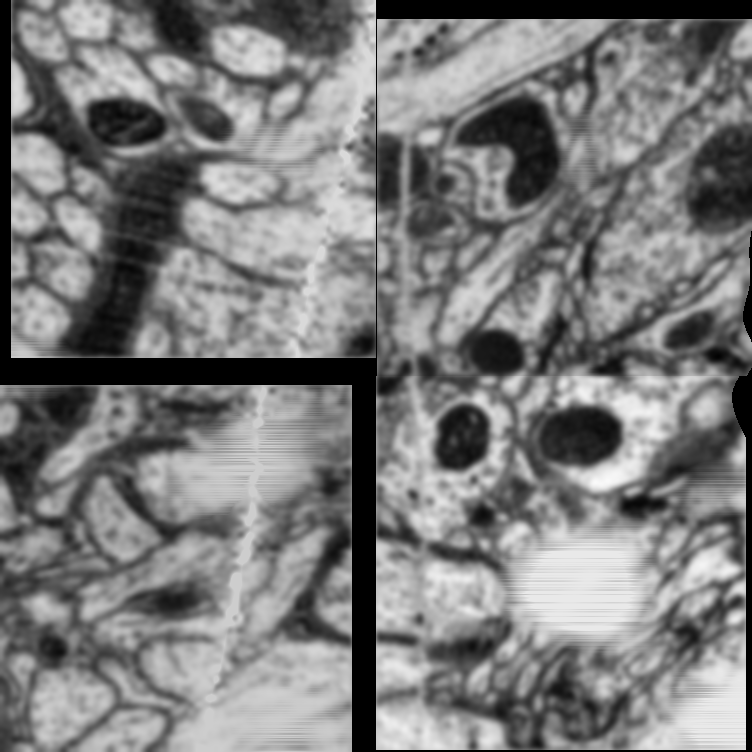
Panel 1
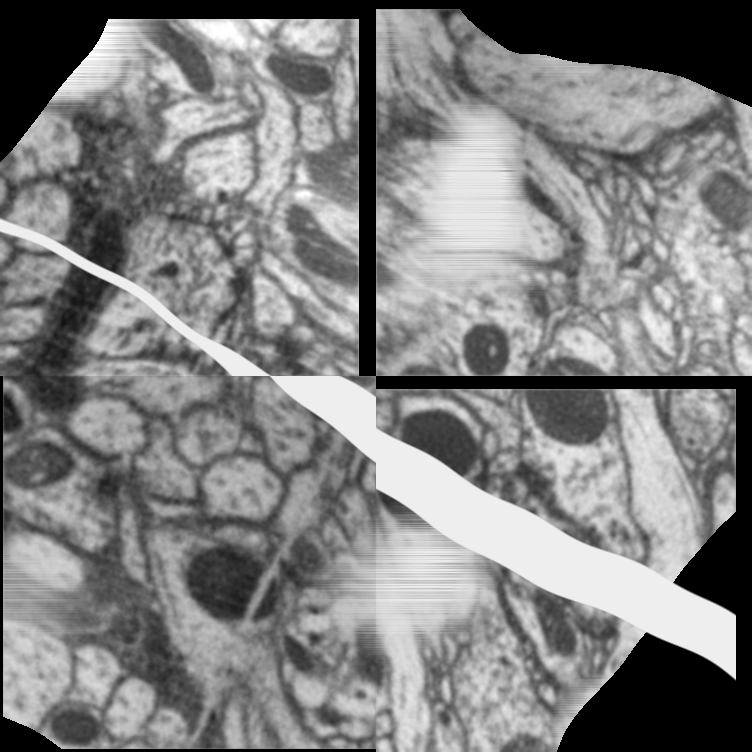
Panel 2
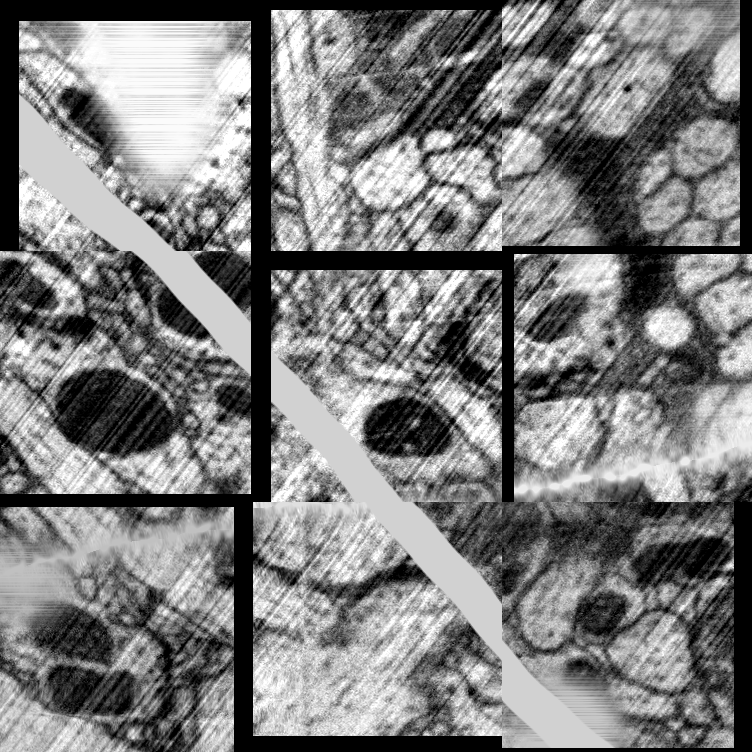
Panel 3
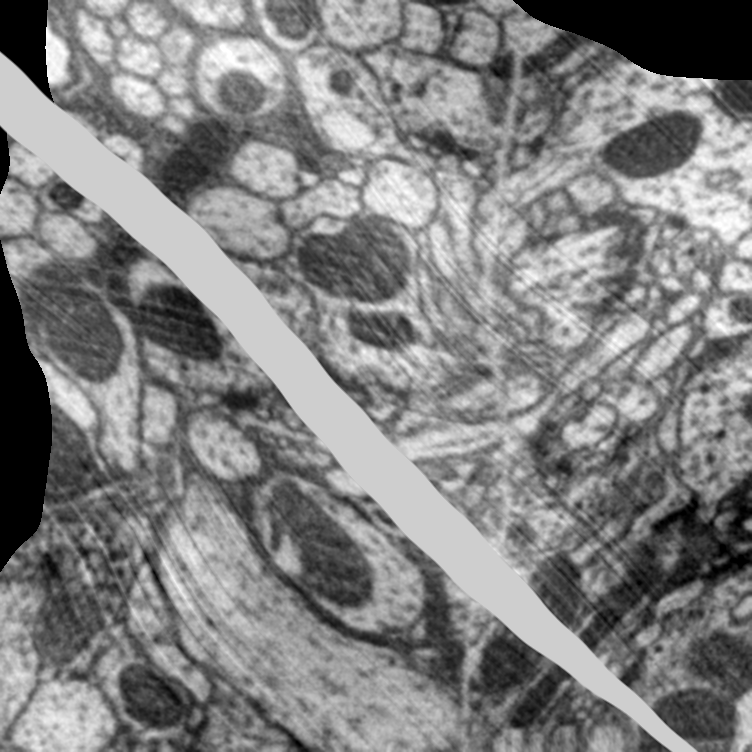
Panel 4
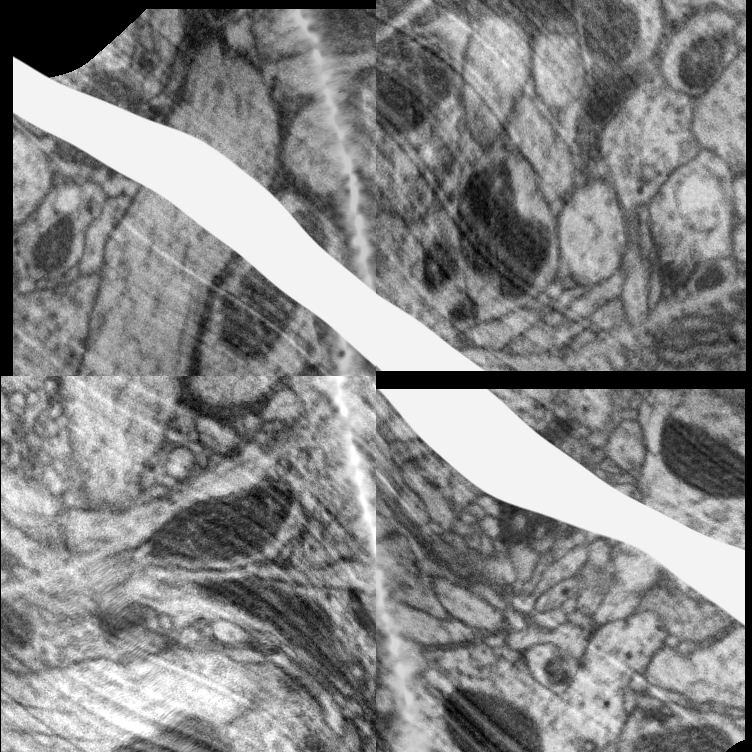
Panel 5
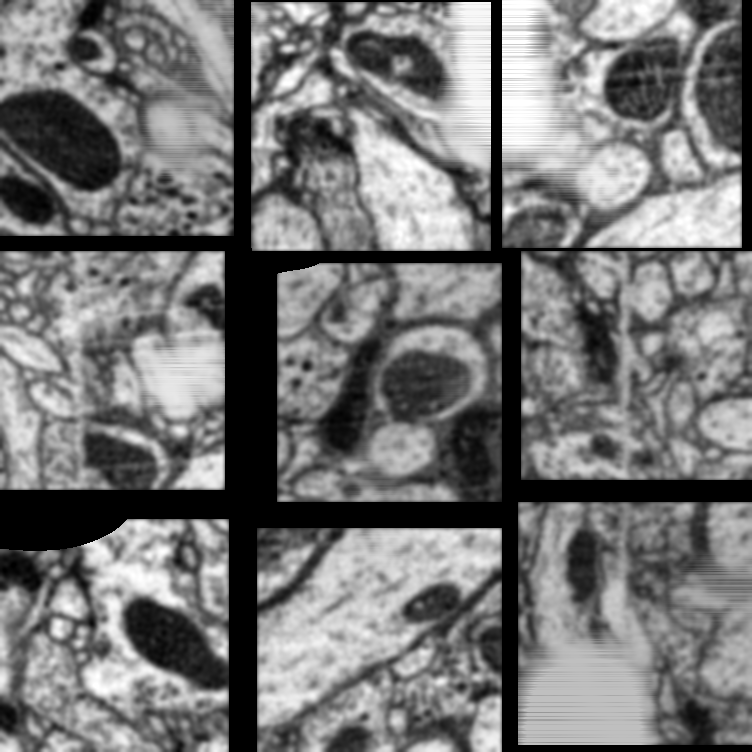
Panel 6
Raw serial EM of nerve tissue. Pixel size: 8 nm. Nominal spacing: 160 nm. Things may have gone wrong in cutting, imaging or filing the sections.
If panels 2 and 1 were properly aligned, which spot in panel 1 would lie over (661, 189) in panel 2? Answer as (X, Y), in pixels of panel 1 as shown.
(538, 698)

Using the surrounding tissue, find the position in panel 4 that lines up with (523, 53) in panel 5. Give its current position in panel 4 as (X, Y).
(226, 188)

